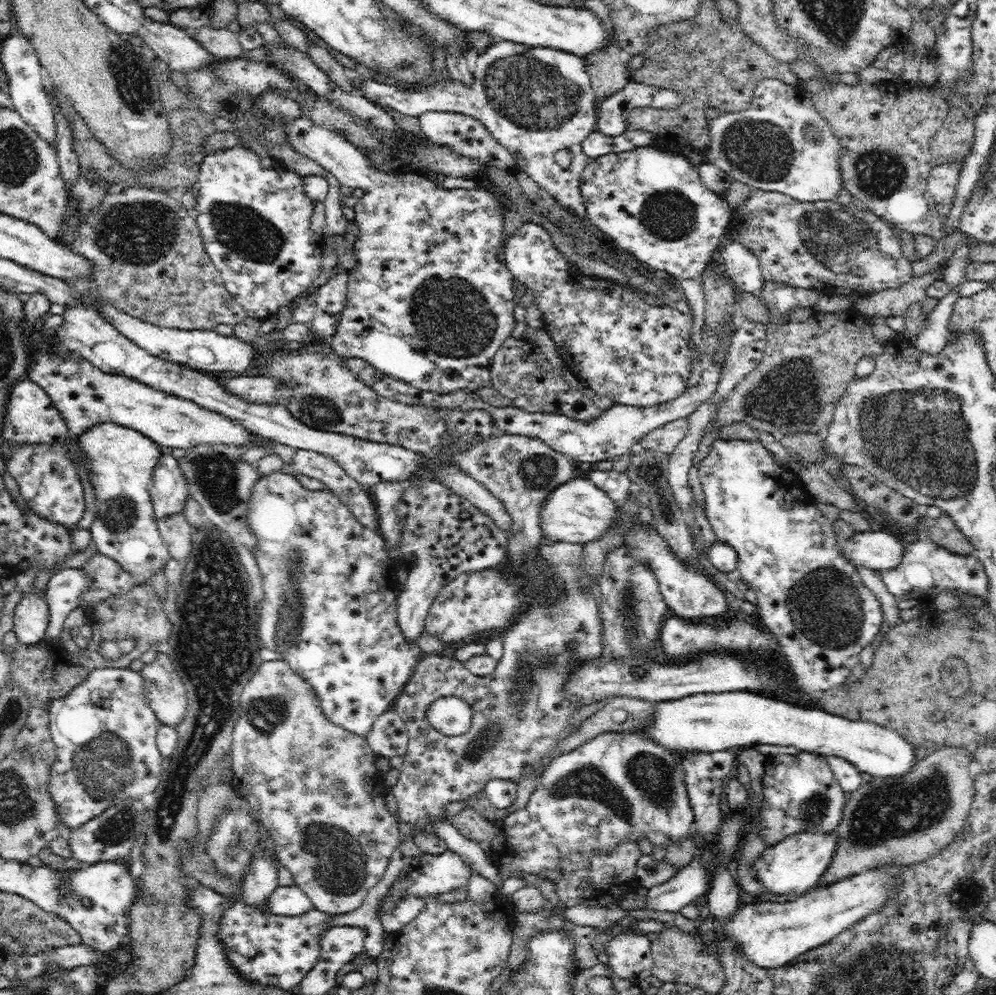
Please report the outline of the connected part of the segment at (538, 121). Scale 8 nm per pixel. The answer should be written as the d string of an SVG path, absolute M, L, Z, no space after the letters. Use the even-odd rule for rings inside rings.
M500 40L497 42L492 42L484 52L480 53L473 59L472 75L473 81L469 87L466 85L462 85L460 81L449 79L444 81L436 81L433 84L428 86L422 84L419 87L405 87L401 88L398 85L388 85L388 83L384 83L382 81L375 81L368 78L361 84L361 90L354 88L355 92L362 94L366 97L370 102L376 104L383 104L384 106L389 106L392 110L396 110L396 112L401 112L402 114L406 114L406 116L419 116L424 114L425 112L430 111L440 111L440 112L455 112L462 113L471 117L478 119L483 125L484 128L488 129L490 135L498 141L502 146L506 147L506 150L516 159L516 170L524 170L532 180L536 181L538 186L545 188L558 204L561 204L564 209L568 210L576 219L580 220L581 223L586 223L586 203L584 203L584 199L582 199L582 193L580 193L580 174L584 172L584 168L590 164L590 157L586 156L586 153L582 150L582 143L585 141L585 138L594 130L596 130L597 124L597 100L592 90L591 78L590 75L586 72L586 65L584 65L584 59L580 56L576 56L571 52L564 52L558 48L550 48L550 47L536 47L536 46L527 46L522 43L517 43L512 40Z

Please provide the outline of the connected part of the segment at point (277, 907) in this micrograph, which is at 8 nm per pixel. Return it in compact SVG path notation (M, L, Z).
M278 885L266 902L268 912L282 916L298 916L298 914L310 912L313 908L308 895L296 885Z

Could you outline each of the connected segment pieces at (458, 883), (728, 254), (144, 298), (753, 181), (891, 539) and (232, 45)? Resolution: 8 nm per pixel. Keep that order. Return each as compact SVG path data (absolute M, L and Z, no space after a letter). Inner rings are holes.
M451 849L437 856L423 853L416 860L404 867L404 870L400 872L398 878L393 882L391 892L395 896L408 896L408 894L413 894L424 899L426 896L452 892L456 888L466 888L470 876L472 876L470 865L464 863L464 860Z
M727 232L722 250L724 259L722 270L734 282L739 292L750 292L753 296L759 297L765 282L759 261L740 242L731 240L729 235Z
M124 181L123 183L111 186L108 194L102 198L102 204L96 210L92 210L86 218L83 218L74 240L72 251L84 256L93 265L95 271L94 290L98 298L102 298L118 311L122 311L144 322L161 327L179 328L180 330L214 330L218 324L230 324L230 326L234 327L248 317L248 313L244 311L244 308L226 291L226 286L220 272L212 263L208 253L206 253L198 224L195 221L195 214L182 207L180 198L174 199L164 193L148 189L148 187L140 187L136 183L130 183L130 181Z
M778 79L760 80L756 84L748 108L740 112L720 112L708 124L709 142L704 149L706 160L732 176L738 182L763 191L781 192L802 202L834 200L844 188L840 170L842 142L828 126L828 121L820 115L812 103L812 94L802 86L786 84ZM806 125L814 125L820 131L820 140L814 142L804 136Z
M856 531L851 539L841 542L840 551L856 568L892 570L902 560L904 542L884 531Z
M208 25L199 27L193 36L216 59L238 58L242 54L242 47L238 41L239 34L232 29L222 28L215 30Z

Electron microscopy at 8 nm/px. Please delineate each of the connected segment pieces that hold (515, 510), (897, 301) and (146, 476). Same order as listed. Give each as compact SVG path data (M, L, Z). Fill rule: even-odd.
M508 433L490 435L459 453L452 453L451 462L482 483L505 505L510 515L510 536L506 562L500 569L504 575L517 578L514 576L523 572L526 556L542 539L540 514L546 498L560 484L572 478L572 464L565 454L556 452L539 438Z
M941 263L920 278L913 277L906 284L896 288L888 288L868 296L856 304L854 310L862 316L903 316L912 304L925 301L928 286L942 278L946 264Z
M110 422L84 431L78 445L86 456L88 477L97 498L98 510L89 529L98 552L113 558L135 576L136 584L148 583L171 558L157 527L149 492L154 467L163 454L159 444L136 429Z

